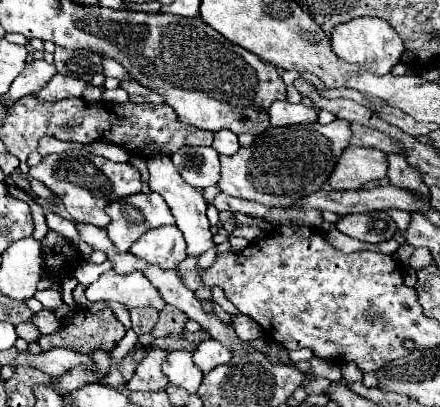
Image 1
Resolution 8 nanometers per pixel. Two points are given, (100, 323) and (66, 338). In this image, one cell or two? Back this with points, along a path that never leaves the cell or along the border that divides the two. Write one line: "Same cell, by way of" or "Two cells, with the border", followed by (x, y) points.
Same cell, by way of (83, 328)

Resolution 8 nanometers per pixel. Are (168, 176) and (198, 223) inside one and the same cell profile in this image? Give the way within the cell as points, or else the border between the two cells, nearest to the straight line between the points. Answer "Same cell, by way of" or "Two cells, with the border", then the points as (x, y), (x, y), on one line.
Same cell, by way of (180, 201)

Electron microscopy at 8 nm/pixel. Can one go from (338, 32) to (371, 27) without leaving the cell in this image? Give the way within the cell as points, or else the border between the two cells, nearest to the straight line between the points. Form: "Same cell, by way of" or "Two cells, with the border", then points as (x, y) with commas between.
Same cell, by way of (355, 26)

